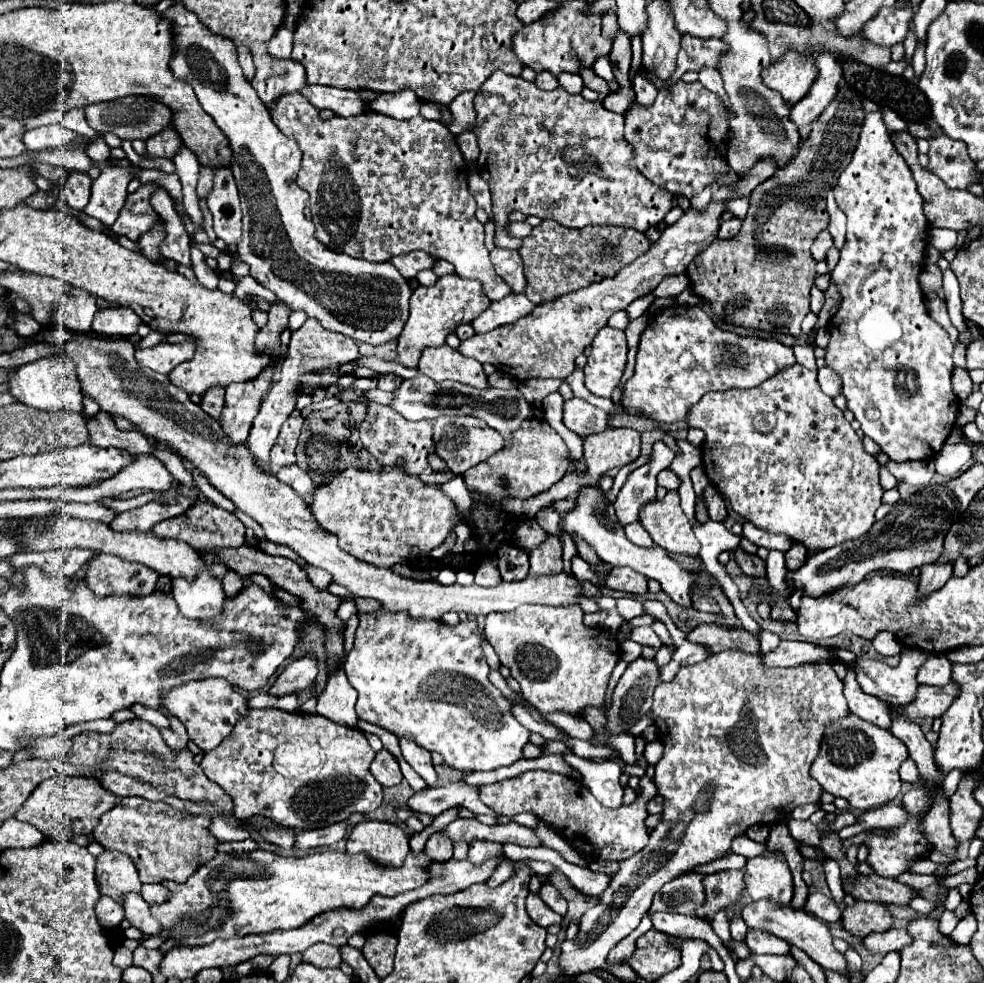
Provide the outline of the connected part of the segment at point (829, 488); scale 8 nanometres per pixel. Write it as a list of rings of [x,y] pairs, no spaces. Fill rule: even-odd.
[[[793,365],[781,373],[777,373],[775,377],[767,379],[765,383],[751,387],[751,389],[729,389],[729,391],[711,391],[709,395],[705,395],[705,399],[701,399],[699,403],[693,405],[693,411],[689,411],[687,415],[687,425],[705,431],[705,441],[701,445],[703,451],[703,471],[709,477],[709,481],[719,489],[719,493],[723,497],[729,499],[731,507],[735,513],[739,513],[743,519],[751,521],[755,527],[767,531],[767,533],[775,533],[775,535],[787,535],[791,541],[799,541],[803,543],[811,553],[815,551],[825,551],[833,545],[845,543],[845,541],[853,541],[859,539],[861,535],[865,535],[869,531],[869,527],[873,527],[875,523],[875,511],[879,509],[879,505],[883,503],[883,493],[885,489],[879,483],[879,461],[869,455],[863,445],[861,439],[857,437],[857,433],[851,429],[851,423],[845,419],[843,411],[835,407],[833,399],[827,397],[819,383],[817,383],[817,373],[809,371],[801,365]]]

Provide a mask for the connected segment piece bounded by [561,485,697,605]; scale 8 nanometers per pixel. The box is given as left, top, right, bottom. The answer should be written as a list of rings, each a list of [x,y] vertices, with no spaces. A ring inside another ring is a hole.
[[[585,485],[577,491],[577,499],[575,499],[575,507],[573,511],[567,511],[567,513],[561,513],[561,521],[563,521],[563,529],[567,533],[573,533],[577,535],[579,539],[583,539],[585,543],[589,543],[595,553],[605,561],[605,563],[611,563],[611,565],[623,565],[623,567],[631,567],[633,571],[637,573],[643,573],[645,577],[649,579],[657,579],[661,583],[661,589],[679,605],[691,605],[691,599],[689,599],[689,589],[691,585],[697,581],[695,575],[691,575],[689,571],[685,571],[679,563],[675,563],[665,549],[661,547],[651,547],[651,549],[645,549],[645,547],[637,547],[633,545],[623,527],[617,523],[617,515],[615,515],[615,507],[613,503],[609,503],[609,499],[605,497],[603,489],[599,485]]]

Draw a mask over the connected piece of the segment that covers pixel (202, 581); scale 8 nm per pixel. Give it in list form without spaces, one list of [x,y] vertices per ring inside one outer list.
[[[209,573],[197,575],[193,583],[187,579],[175,579],[171,595],[181,615],[199,621],[209,621],[221,615],[221,607],[225,603],[225,591],[219,579],[213,579]]]

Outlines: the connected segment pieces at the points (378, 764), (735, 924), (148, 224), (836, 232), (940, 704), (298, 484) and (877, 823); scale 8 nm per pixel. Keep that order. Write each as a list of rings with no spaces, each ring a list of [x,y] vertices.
[[[385,747],[375,755],[371,763],[371,773],[383,787],[391,787],[401,781],[401,769],[397,765],[397,759]]]
[[[733,917],[731,919],[731,937],[739,943],[745,943],[745,935],[747,935],[747,923],[741,917]]]
[[[141,185],[135,193],[131,193],[117,217],[117,221],[111,225],[113,233],[117,235],[125,235],[131,241],[139,239],[145,231],[149,231],[155,223],[155,219],[159,217],[151,203],[149,203],[149,195],[155,187],[153,185]]]
[[[827,195],[827,213],[831,215],[831,223],[829,223],[829,233],[835,241],[835,247],[841,249],[845,243],[845,213],[841,213],[841,209],[837,207],[833,195]]]
[[[949,683],[945,687],[925,687],[919,685],[917,687],[917,699],[913,699],[913,703],[907,703],[905,707],[897,707],[887,703],[889,715],[905,715],[905,719],[925,719],[925,717],[941,717],[947,707],[951,705],[953,697],[957,695],[957,685]]]
[[[289,465],[289,467],[281,469],[277,473],[277,479],[291,485],[293,491],[303,499],[309,499],[309,495],[313,495],[313,491],[315,491],[315,485],[309,479],[309,475],[305,471],[301,471],[297,465]]]
[[[887,803],[887,805],[881,805],[877,809],[871,809],[871,811],[863,811],[859,815],[859,821],[855,825],[849,825],[843,827],[837,835],[841,839],[849,839],[861,831],[867,831],[867,829],[875,829],[875,827],[881,827],[881,829],[891,829],[891,827],[899,827],[903,823],[907,823],[911,819],[911,813],[905,811],[901,805],[893,805],[893,803]]]

